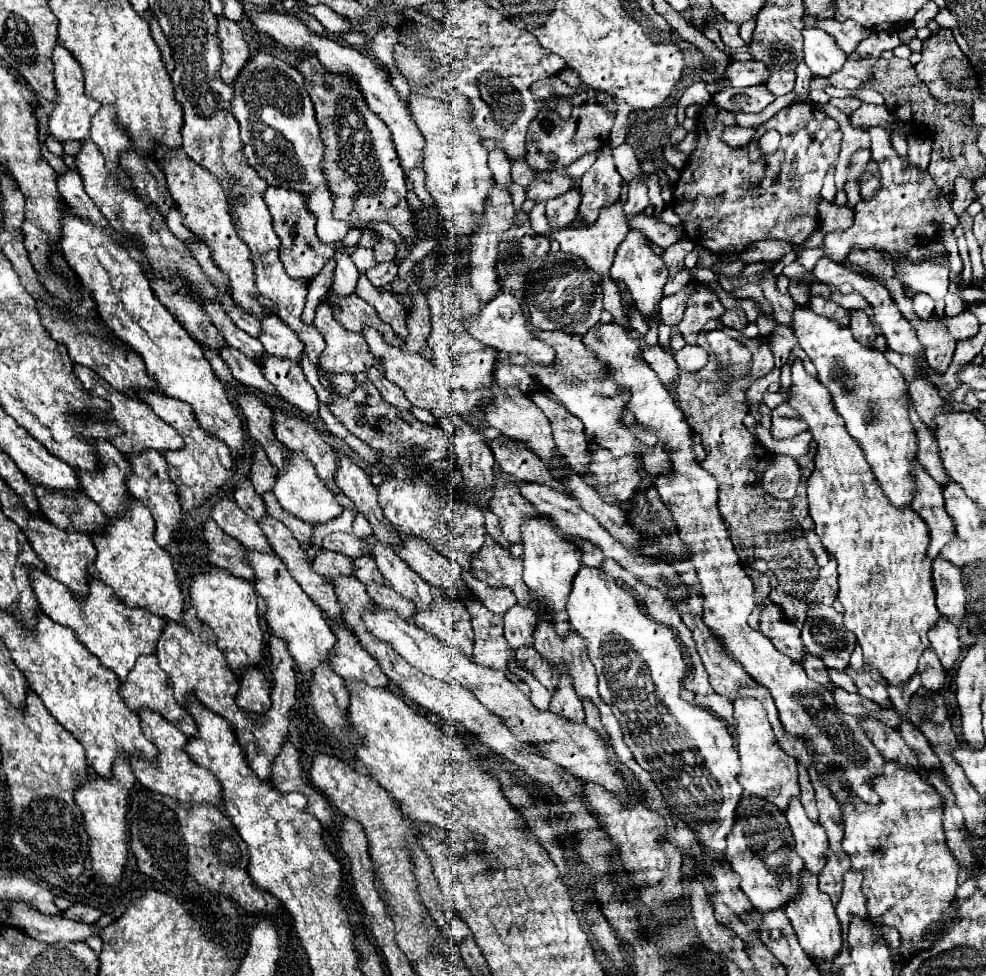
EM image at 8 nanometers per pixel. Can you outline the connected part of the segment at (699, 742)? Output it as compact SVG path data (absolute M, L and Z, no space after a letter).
M581 566L573 580L573 592L567 602L569 622L577 634L585 638L589 660L595 666L599 678L599 696L611 706L615 718L621 724L623 740L629 746L637 764L647 770L661 790L667 808L691 830L697 832L697 840L707 848L707 854L715 862L725 862L727 834L735 824L735 810L743 798L743 788L737 782L739 776L739 754L735 748L729 724L719 720L711 710L695 706L693 694L685 690L683 680L689 674L681 644L673 630L653 622L631 594L615 584L611 576L605 576L601 568Z

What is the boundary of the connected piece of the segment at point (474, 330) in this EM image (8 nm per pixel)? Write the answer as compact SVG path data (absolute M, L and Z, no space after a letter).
M503 292L495 300L491 300L489 304L485 304L477 318L469 318L465 322L465 328L471 332L471 336L479 338L487 346L491 346L503 354L519 354L519 356L525 356L529 362L543 364L543 366L555 366L557 364L555 350L551 346L547 346L545 342L541 342L535 336L535 330L527 326L525 306L511 292Z

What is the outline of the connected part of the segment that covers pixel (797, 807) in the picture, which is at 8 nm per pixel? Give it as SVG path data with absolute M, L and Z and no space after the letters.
M797 798L791 800L787 812L785 812L793 838L795 838L795 852L805 860L807 870L811 874L819 876L821 870L825 868L827 856L829 856L829 840L821 824L815 824L807 818L805 808Z

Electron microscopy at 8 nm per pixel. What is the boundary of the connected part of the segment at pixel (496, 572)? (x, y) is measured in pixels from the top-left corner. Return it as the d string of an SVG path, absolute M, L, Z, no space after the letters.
M489 534L485 536L485 572L475 572L475 576L493 588L511 588L522 607L531 600L530 590L523 581L521 560L513 558L509 550L499 548Z

